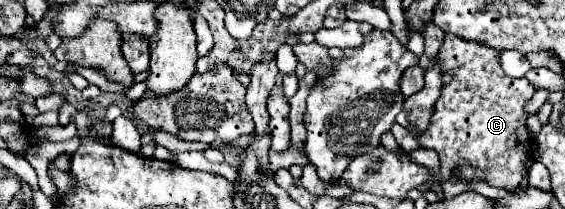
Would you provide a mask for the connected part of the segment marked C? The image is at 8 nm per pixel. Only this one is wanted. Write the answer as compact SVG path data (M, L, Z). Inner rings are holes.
M451 33L445 35L445 43L439 51L439 59L443 61L443 71L453 75L453 81L443 85L441 97L433 107L433 115L429 119L429 127L417 133L413 127L407 131L421 143L421 147L433 149L439 155L439 187L447 181L485 181L493 187L503 187L513 191L519 187L523 175L527 173L527 165L533 161L533 135L527 129L527 111L525 105L531 99L531 83L527 79L511 79L503 75L497 63L497 49L487 45L479 45L473 41L463 41Z

